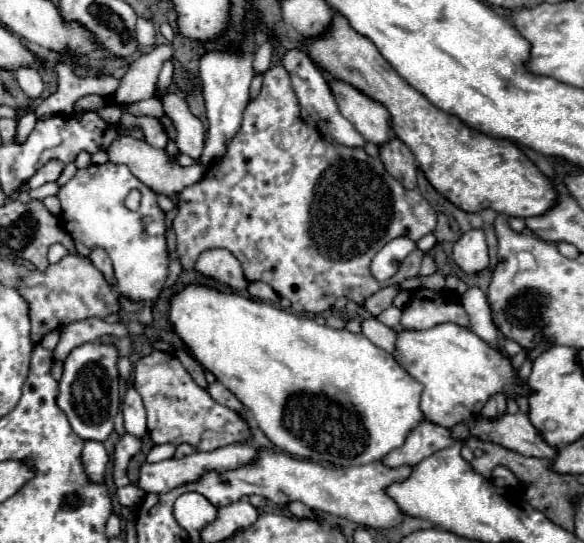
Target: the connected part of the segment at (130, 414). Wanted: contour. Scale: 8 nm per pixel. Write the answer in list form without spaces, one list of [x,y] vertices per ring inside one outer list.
[[[129,386],[127,394],[125,394],[123,418],[125,418],[125,430],[129,434],[141,438],[147,432],[147,426],[145,426],[145,406],[143,406],[143,400],[141,400],[139,392],[133,386]]]

